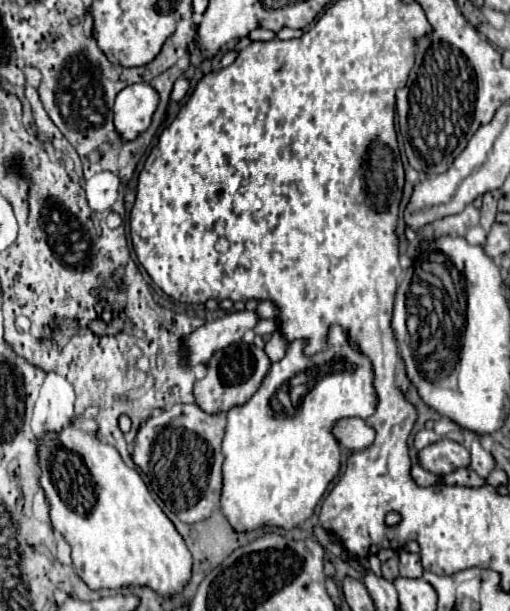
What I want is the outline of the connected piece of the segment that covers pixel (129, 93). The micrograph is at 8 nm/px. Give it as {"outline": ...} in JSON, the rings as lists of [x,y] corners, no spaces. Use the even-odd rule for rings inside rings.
{"outline":[[[133,84],[123,88],[115,98],[115,130],[123,142],[141,136],[149,126],[159,106],[159,94],[151,84]]]}

